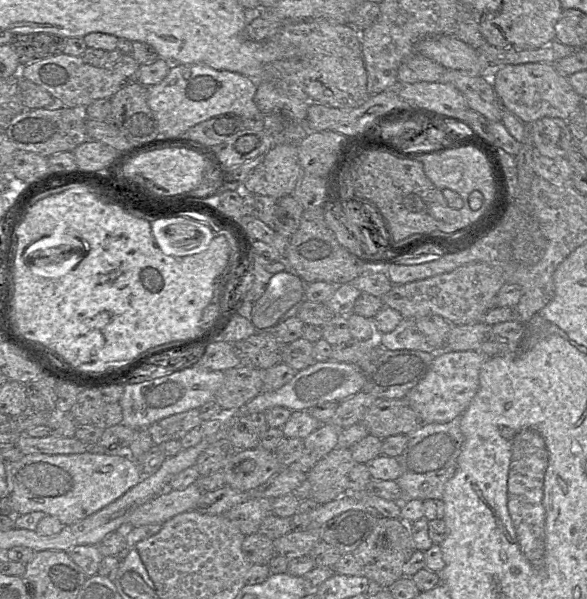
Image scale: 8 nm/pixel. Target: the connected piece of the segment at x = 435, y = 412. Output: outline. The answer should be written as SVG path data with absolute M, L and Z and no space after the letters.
M479 351L435 353L433 363L423 379L404 397L422 424L447 423L467 409L479 388L479 375L486 357Z

